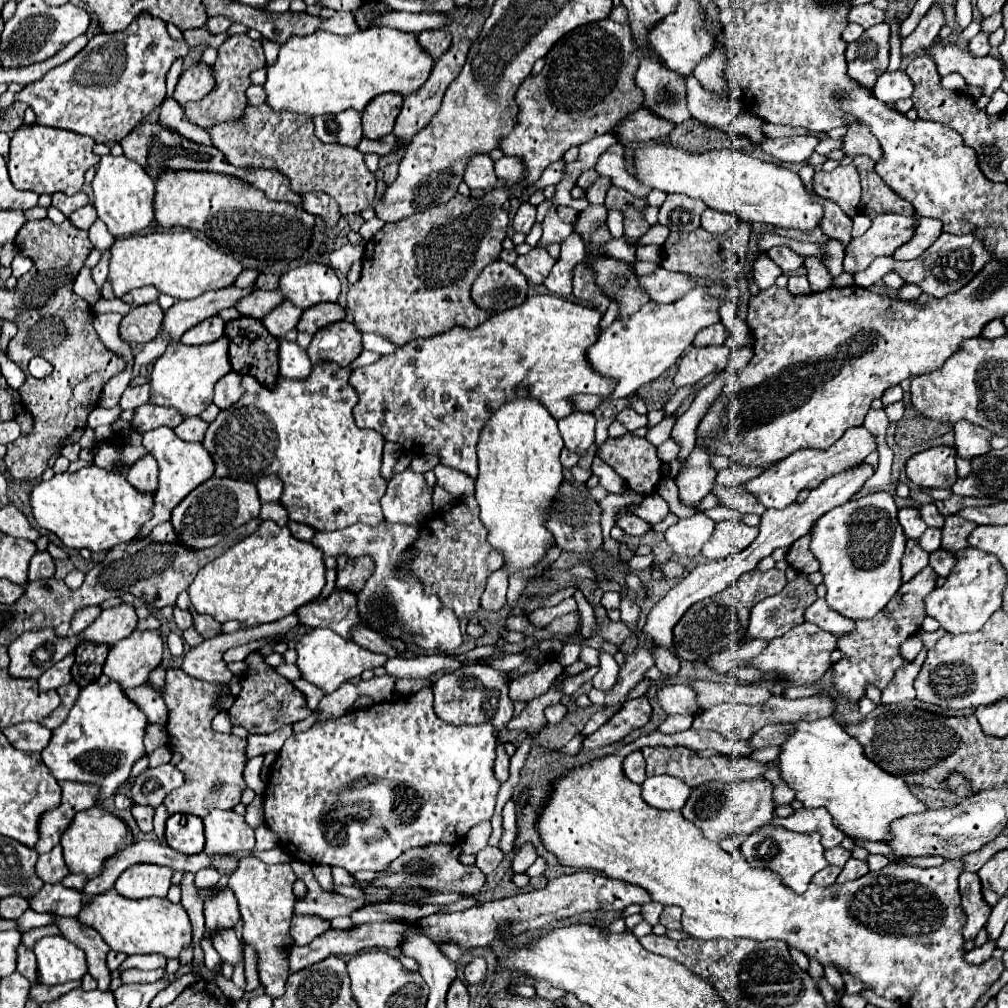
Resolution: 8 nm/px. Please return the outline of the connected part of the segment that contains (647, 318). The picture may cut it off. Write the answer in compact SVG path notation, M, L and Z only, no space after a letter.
M697 285L691 291L687 291L681 299L661 305L661 303L645 303L637 313L615 319L597 339L595 345L589 347L587 357L597 373L607 375L617 381L615 391L605 399L621 399L631 393L635 393L641 385L657 379L665 369L669 369L681 353L693 343L695 335L721 321L719 307L727 301L737 303L739 301L739 289L737 287L725 287L725 285Z

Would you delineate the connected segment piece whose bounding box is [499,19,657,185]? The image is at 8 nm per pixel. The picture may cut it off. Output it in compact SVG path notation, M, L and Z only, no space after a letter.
M611 19L573 29L551 47L543 71L521 83L515 95L519 105L515 127L499 141L503 155L523 161L527 169L523 185L533 185L569 147L611 131L625 113L641 109L643 93L639 93L633 77L641 57L647 53L657 57L653 51L639 49L631 41L627 25L613 23Z

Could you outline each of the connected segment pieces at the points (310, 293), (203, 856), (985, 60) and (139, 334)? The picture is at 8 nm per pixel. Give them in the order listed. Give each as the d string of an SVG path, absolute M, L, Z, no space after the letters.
M307 263L281 275L283 295L299 309L309 309L323 301L337 301L341 283L335 271L321 263Z
M135 841L135 843L129 845L127 849L121 849L119 853L115 853L113 857L109 857L109 859L105 861L101 873L99 873L97 877L93 877L93 879L87 883L85 901L89 901L91 897L95 897L95 895L99 895L99 893L109 891L109 889L115 885L117 877L119 877L125 869L129 869L129 867L133 867L133 865L137 865L137 863L163 865L163 867L169 867L169 869L173 869L173 871L181 871L181 873L197 873L197 871L203 869L203 867L215 867L221 875L231 875L231 873L235 873L237 867L239 867L239 859L235 859L235 857L231 857L231 855L221 855L221 857L217 857L217 859L211 857L211 855L207 855L207 853L185 855L185 853L179 853L179 851L171 849L169 845L165 845L165 843L161 843L161 841Z
M941 41L931 45L927 51L935 61L939 75L959 73L965 77L967 85L981 87L983 95L993 95L993 91L1001 87L1005 79L1001 59L993 55L977 57L971 55L965 47L959 47L955 43L941 43Z
M157 301L147 303L143 307L133 307L121 321L119 333L123 341L131 345L143 345L155 339L161 331L165 311L159 307Z

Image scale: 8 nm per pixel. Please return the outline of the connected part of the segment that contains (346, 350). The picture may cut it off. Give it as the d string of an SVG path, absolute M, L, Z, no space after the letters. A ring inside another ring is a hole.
M341 321L321 329L313 335L311 345L307 347L311 363L329 361L337 363L339 367L351 365L361 351L361 333L349 321Z

